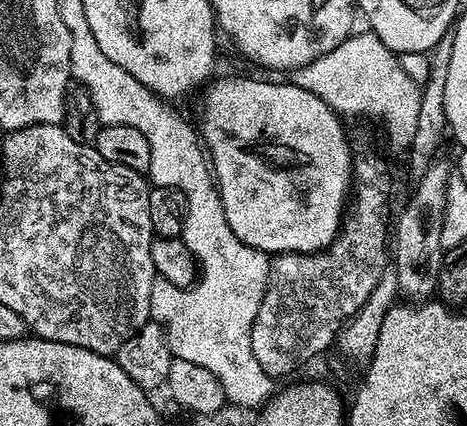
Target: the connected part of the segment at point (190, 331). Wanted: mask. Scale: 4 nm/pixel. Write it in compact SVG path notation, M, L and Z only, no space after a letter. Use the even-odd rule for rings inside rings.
M87 17L83 19L63 19L63 25L71 33L71 65L69 73L72 82L81 83L87 89L91 101L95 105L95 113L99 113L104 125L131 125L131 129L139 129L143 137L147 137L147 145L151 145L151 165L147 178L154 187L170 187L179 189L183 197L187 197L187 217L181 230L180 238L185 240L187 249L199 264L199 278L188 289L180 289L162 279L152 285L150 318L160 324L167 337L169 351L174 358L194 362L215 373L215 377L223 385L226 402L232 406L254 409L264 406L272 398L275 391L274 378L260 368L251 347L251 329L259 306L266 295L266 285L269 280L270 256L255 249L251 245L243 245L235 233L231 233L231 225L227 225L227 213L223 209L221 195L217 191L215 176L211 164L203 150L203 144L198 132L193 131L177 119L170 104L151 89L147 89L127 69L115 65L103 49L99 49L95 41L95 33L91 33L91 25Z

